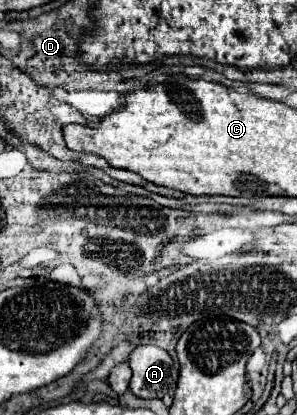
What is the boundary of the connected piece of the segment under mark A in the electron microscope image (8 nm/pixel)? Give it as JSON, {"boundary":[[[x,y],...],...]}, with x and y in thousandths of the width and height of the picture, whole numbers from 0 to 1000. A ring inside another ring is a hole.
{"boundary":[[[461,834],[434,858],[448,911],[441,945],[461,959],[549,959],[589,945],[603,877],[535,834]]]}

